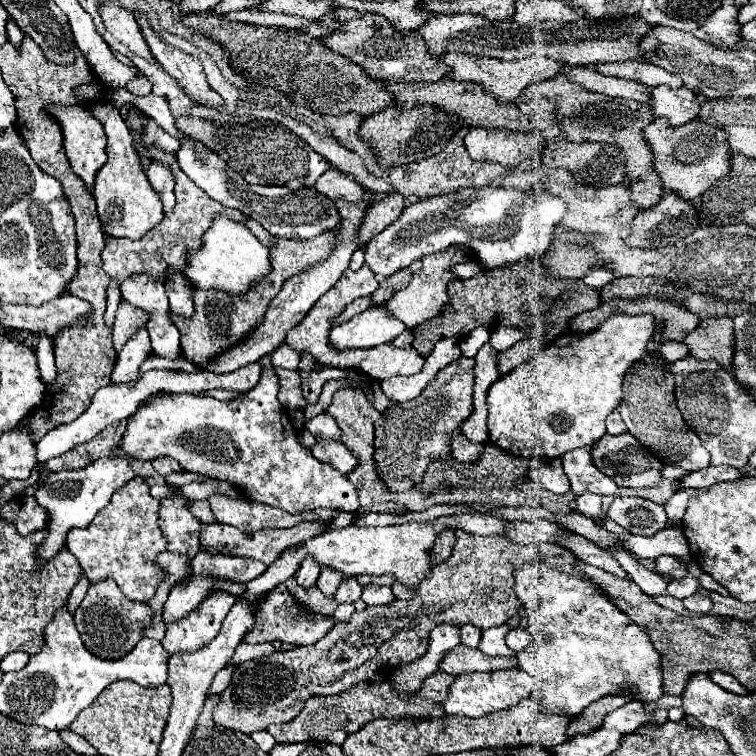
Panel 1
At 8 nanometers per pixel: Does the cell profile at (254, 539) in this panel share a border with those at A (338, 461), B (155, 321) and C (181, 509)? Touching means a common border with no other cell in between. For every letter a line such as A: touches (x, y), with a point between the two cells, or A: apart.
A: apart
B: apart
C: touches (199, 536)

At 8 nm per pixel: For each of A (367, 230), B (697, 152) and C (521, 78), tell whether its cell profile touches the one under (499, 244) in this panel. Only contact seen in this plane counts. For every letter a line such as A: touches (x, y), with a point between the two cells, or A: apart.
A: touches (386, 227)
B: apart
C: apart

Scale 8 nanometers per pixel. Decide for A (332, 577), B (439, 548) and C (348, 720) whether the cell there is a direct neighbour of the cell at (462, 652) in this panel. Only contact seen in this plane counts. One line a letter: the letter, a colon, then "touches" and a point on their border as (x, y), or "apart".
A: apart
B: apart
C: touches (446, 672)

